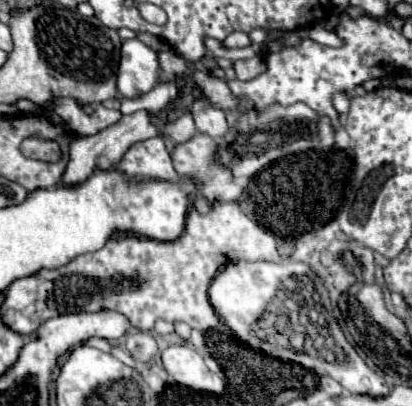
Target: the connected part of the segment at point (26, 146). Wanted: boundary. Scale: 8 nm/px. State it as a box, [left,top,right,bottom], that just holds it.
[20,137,58,163]

